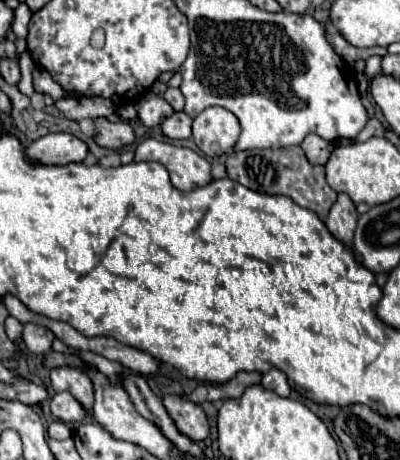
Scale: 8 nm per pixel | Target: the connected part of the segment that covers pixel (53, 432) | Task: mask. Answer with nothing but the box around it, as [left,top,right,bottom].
[48,421,72,439]

